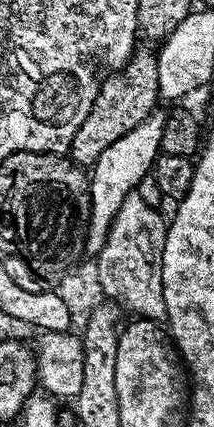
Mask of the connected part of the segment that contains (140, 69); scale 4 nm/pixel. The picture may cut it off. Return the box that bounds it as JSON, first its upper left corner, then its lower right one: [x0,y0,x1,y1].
[71,46,161,168]

